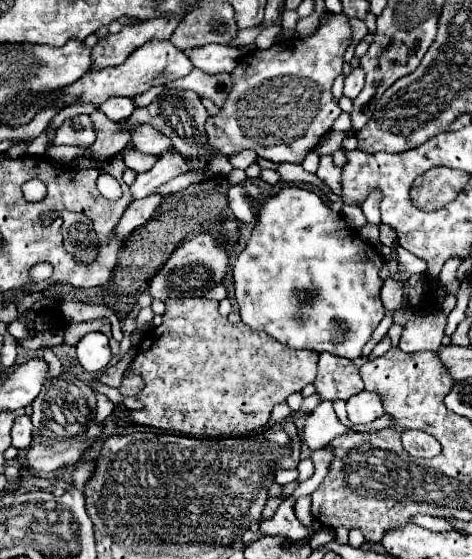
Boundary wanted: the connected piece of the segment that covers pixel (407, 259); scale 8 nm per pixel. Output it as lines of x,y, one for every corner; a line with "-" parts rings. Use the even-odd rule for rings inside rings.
398,245
394,251
396,251
396,261
398,261
400,267
404,269
404,271
400,271
400,275
402,275
404,281
406,281
410,275
414,275
414,273
426,273
426,263
422,263
416,255
412,255
410,251
402,249
400,245

